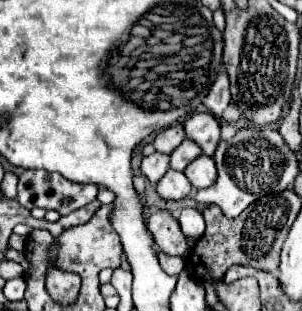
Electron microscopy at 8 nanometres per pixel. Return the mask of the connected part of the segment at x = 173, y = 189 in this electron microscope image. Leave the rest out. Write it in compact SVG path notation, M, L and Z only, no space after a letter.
M167 170L167 174L159 180L157 184L157 192L161 194L161 198L165 200L181 200L185 196L189 196L191 192L191 182L183 176L183 172L177 170Z

